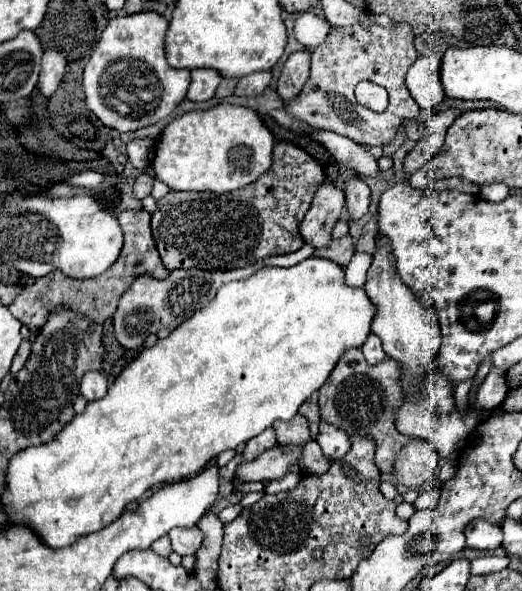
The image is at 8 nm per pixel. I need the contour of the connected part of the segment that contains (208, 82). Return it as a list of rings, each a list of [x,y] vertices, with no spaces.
[[[193,69],[187,99],[191,99],[191,101],[211,99],[215,95],[221,79],[223,79],[221,73],[213,71],[213,69]]]

